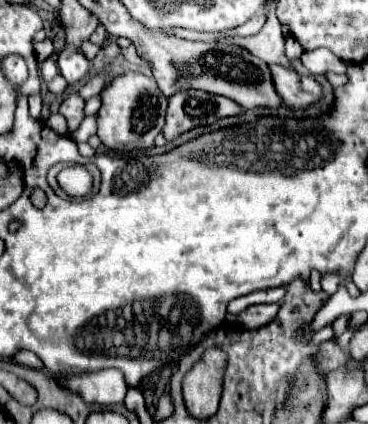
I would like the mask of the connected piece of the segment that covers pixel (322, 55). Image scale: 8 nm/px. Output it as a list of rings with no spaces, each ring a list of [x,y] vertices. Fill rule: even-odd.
[[[318,48],[314,52],[304,52],[302,54],[302,64],[314,74],[314,76],[322,76],[326,72],[336,72],[336,74],[344,74],[346,66],[344,62],[340,62],[340,58],[336,58],[330,50],[326,48]]]

